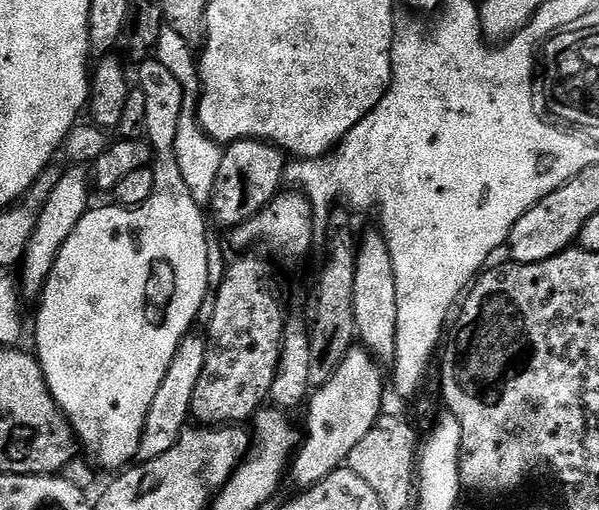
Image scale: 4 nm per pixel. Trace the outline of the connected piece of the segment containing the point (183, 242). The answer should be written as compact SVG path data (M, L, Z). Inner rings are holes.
M148 58L142 61L138 68L137 87L141 90L141 94L145 94L145 122L142 135L150 144L153 153L153 194L149 194L147 201L136 208L92 207L81 218L81 222L77 222L77 230L73 230L73 234L65 238L65 246L59 248L57 258L53 262L53 270L43 283L42 293L38 297L39 313L35 316L35 348L33 347L45 382L57 406L71 424L71 431L75 433L75 439L81 445L82 451L84 448L91 455L93 463L100 464L103 468L115 468L114 470L126 469L138 457L139 443L143 437L143 427L145 418L149 414L149 406L153 406L153 398L161 387L161 378L165 378L165 370L169 370L169 362L173 360L173 354L177 354L179 344L192 331L191 323L198 318L199 311L203 308L203 299L206 296L208 299L207 275L211 272L211 260L207 257L207 224L203 221L204 209L197 202L193 202L193 194L189 194L189 186L185 186L185 178L181 178L181 168L177 166L175 157L177 122L181 118L181 110L185 107L183 87L167 67L161 66L159 60Z

